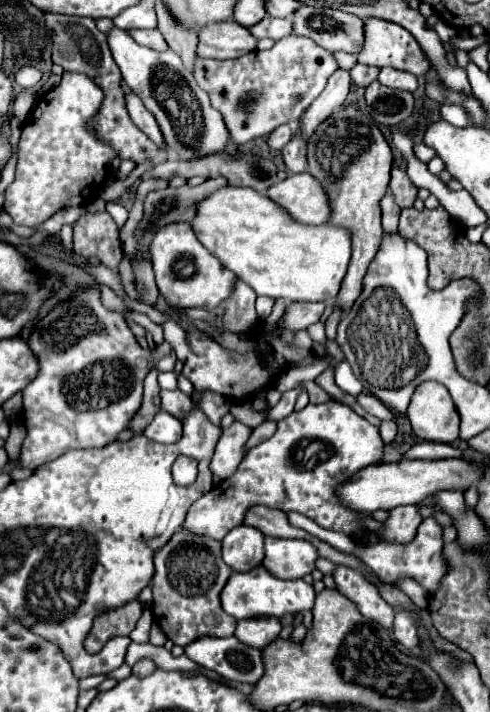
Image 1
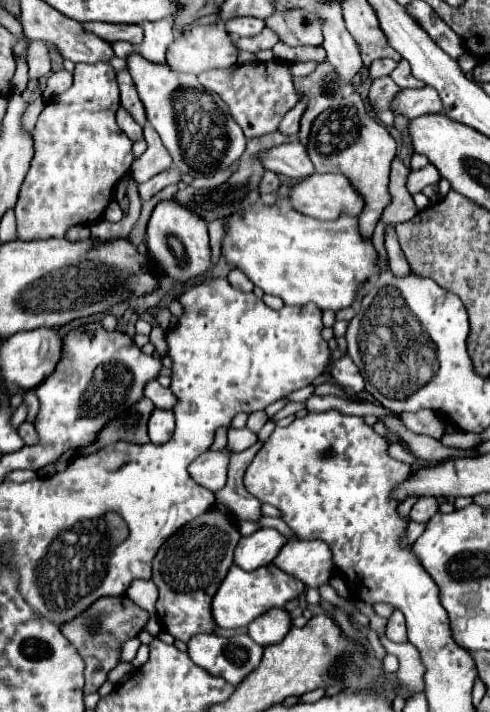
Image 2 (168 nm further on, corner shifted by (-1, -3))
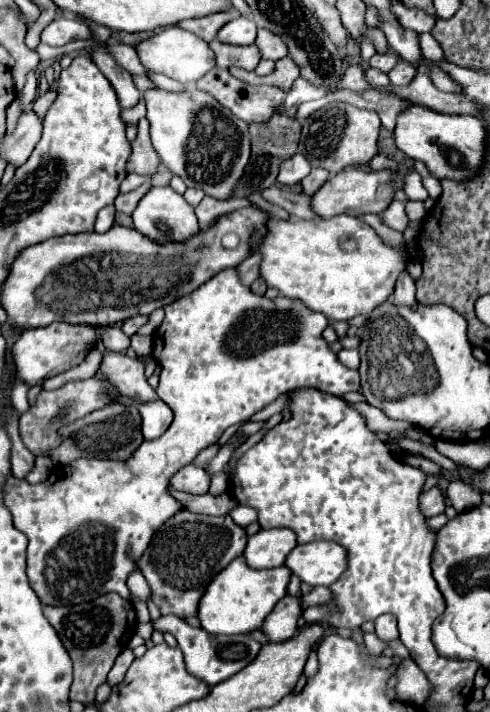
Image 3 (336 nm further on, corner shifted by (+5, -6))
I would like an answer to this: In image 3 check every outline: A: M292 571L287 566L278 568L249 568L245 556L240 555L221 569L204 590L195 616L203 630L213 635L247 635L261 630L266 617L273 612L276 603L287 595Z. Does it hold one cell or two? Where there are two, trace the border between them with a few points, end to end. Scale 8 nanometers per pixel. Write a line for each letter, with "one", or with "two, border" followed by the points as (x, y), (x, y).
A: one

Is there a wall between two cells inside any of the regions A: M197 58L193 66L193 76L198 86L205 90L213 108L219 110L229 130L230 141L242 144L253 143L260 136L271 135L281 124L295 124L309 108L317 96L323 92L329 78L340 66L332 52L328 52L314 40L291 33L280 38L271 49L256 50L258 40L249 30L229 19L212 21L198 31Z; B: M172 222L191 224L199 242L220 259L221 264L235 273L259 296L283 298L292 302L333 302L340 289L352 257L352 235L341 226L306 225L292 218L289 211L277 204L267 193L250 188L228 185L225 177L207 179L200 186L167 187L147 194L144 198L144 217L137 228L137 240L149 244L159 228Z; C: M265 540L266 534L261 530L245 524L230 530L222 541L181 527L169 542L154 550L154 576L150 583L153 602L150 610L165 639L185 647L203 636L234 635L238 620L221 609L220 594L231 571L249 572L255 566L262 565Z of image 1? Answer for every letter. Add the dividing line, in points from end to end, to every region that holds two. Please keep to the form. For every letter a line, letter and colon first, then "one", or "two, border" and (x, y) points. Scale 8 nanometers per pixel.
A: two, border (255, 50), (233, 58), (197, 57)
B: two, border (228, 185), (216, 189), (205, 198), (196, 207), (191, 222)
C: two, border (222, 541), (222, 559), (232, 570)

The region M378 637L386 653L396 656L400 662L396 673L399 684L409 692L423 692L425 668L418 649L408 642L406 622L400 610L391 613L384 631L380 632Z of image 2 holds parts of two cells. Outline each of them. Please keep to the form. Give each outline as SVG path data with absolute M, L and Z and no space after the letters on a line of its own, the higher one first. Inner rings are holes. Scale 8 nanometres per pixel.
M394 610L387 619L387 624L384 628L388 639L395 643L407 643L408 634L404 615L400 610Z
M385 631L380 632L378 637L386 653L396 656L400 662L400 668L396 673L399 684L409 692L415 694L423 692L425 689L423 680L425 668L418 649L409 642L395 643L395 641L391 641Z

